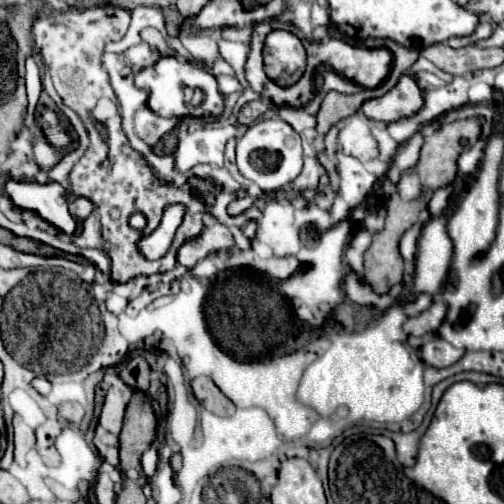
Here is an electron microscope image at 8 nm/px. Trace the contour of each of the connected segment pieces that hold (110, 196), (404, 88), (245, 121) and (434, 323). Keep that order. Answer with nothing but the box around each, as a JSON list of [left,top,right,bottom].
[[70,117,204,283],[362,75,422,123],[236,101,272,125],[404,301,446,337]]

